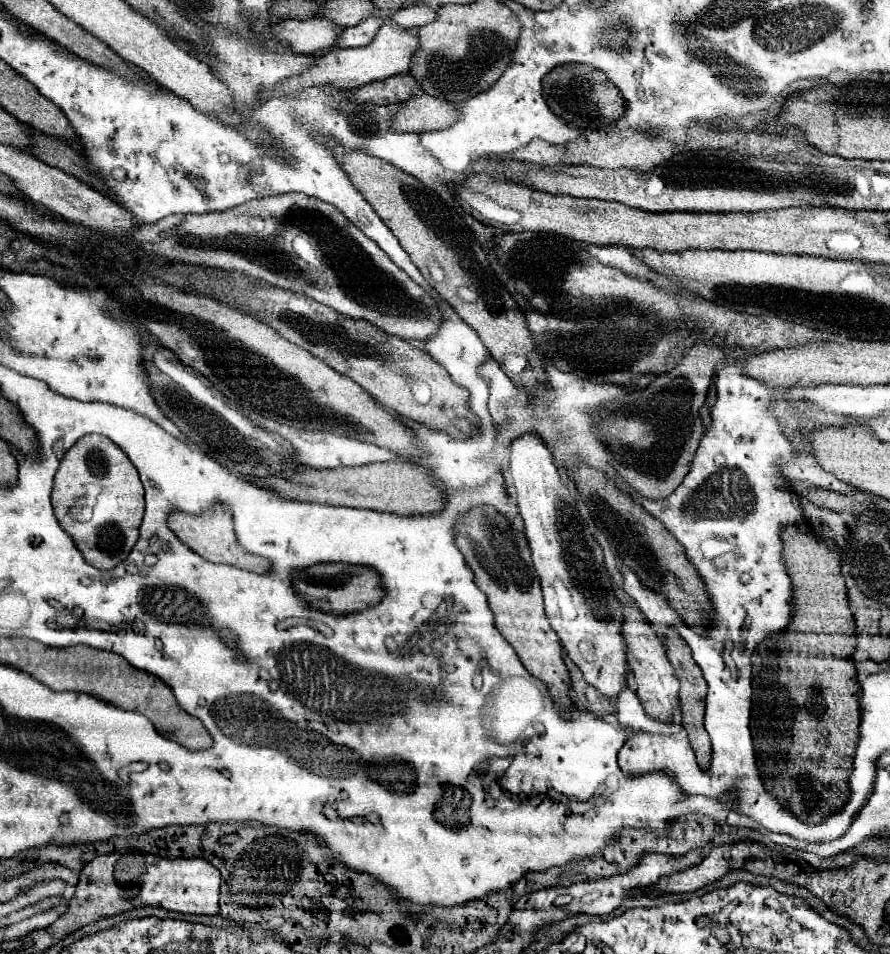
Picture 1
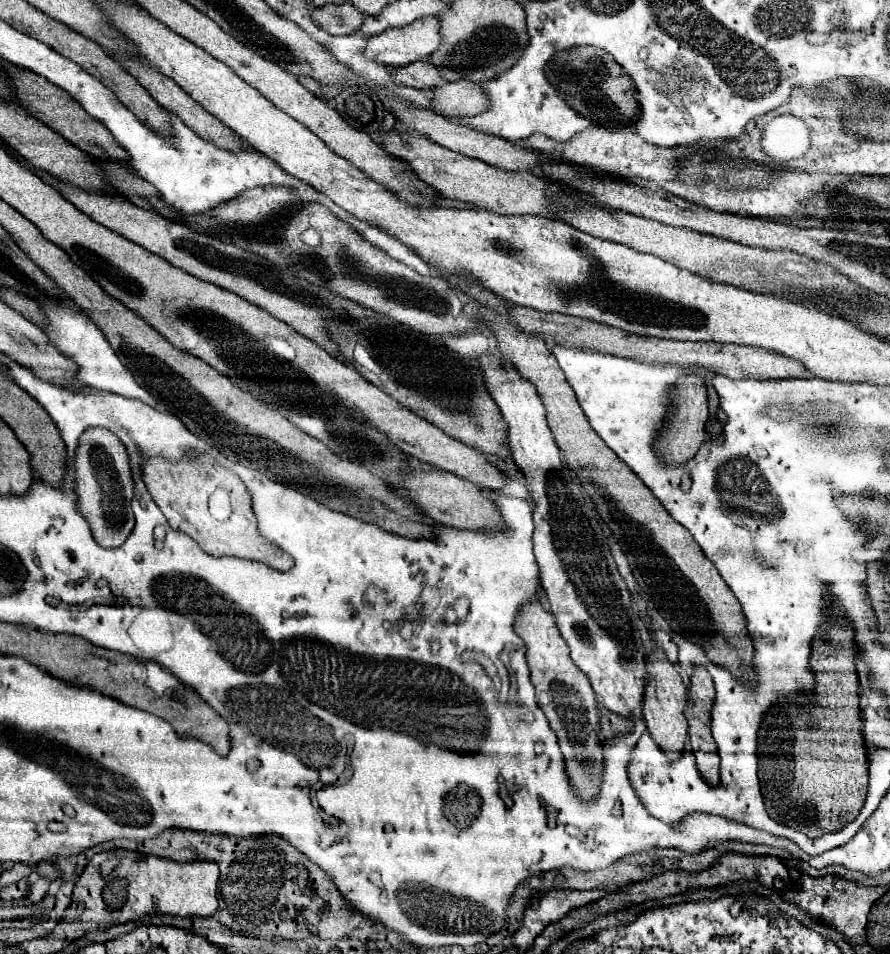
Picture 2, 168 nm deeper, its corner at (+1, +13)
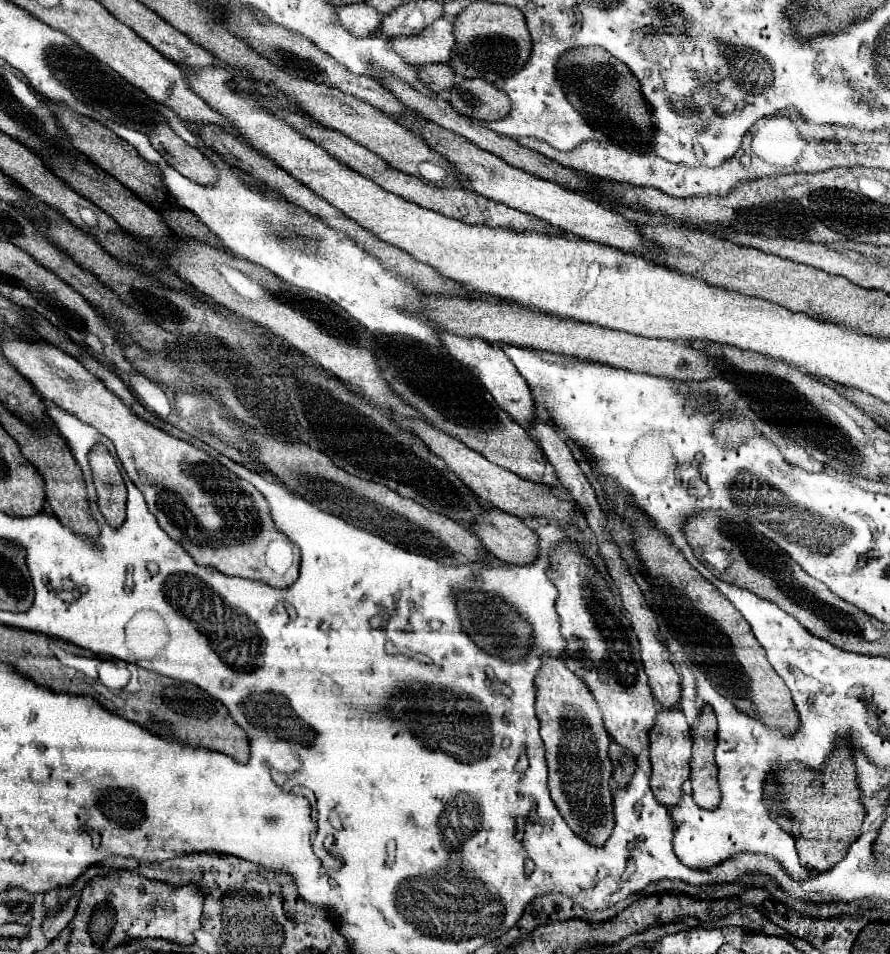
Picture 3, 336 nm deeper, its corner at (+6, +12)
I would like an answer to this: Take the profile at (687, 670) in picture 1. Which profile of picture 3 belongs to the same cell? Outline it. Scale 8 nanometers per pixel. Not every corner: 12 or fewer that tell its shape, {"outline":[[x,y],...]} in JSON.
{"outline":[[705,706],[693,726],[691,788],[699,808],[721,802],[717,722]]}

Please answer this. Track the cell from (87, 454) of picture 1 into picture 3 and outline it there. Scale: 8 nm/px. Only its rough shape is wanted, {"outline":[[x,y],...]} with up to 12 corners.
{"outline":[[105,446],[91,452],[99,510],[113,528],[125,520],[125,482]]}

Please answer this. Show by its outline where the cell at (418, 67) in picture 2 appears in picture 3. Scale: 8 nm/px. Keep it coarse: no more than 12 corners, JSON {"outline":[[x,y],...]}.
{"outline":[[449,64],[419,68],[419,78],[433,92],[457,86]]}

